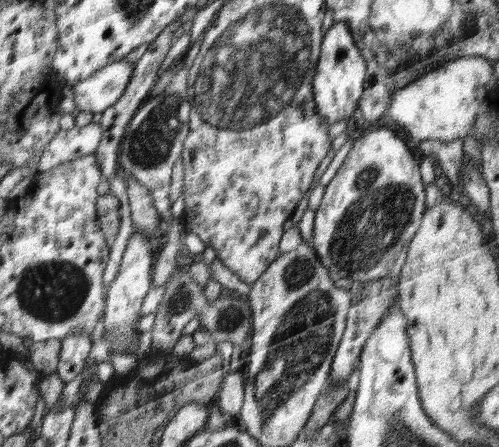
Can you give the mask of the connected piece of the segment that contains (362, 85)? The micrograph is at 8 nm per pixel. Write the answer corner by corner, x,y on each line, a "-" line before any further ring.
334,23
331,26
325,33
319,67
316,77
313,78
316,110
329,124
339,124
341,119
347,119
357,109
357,101
366,88
365,59
359,55
351,34
346,23

